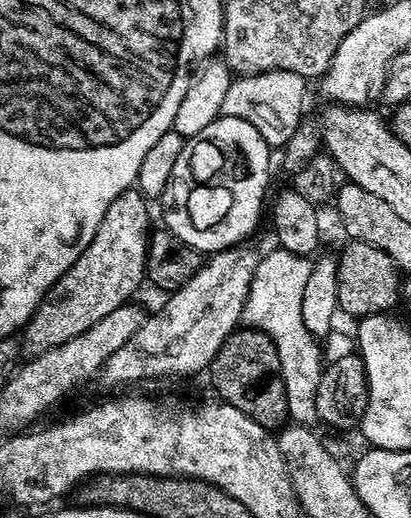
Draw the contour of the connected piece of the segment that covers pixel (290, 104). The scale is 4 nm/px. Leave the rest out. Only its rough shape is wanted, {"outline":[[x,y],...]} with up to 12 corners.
{"outline":[[259,71],[231,82],[221,114],[271,145],[299,134],[307,80]]}

